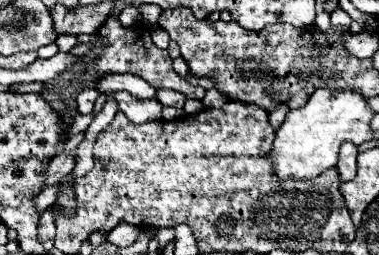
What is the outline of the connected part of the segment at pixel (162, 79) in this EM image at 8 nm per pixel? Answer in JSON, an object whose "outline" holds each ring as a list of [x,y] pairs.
{"outline":[[[109,17],[105,21],[105,25],[99,29],[99,35],[103,35],[109,45],[103,47],[103,55],[101,59],[97,59],[97,63],[91,65],[89,77],[83,79],[83,87],[95,87],[95,79],[103,73],[131,73],[137,75],[141,79],[145,79],[151,87],[161,89],[175,89],[179,93],[183,93],[187,99],[203,99],[205,89],[203,87],[193,87],[191,83],[187,83],[183,77],[179,77],[173,67],[171,67],[171,57],[165,49],[159,49],[153,45],[151,41],[151,33],[145,27],[137,27],[137,29],[125,29],[117,17]]]}

